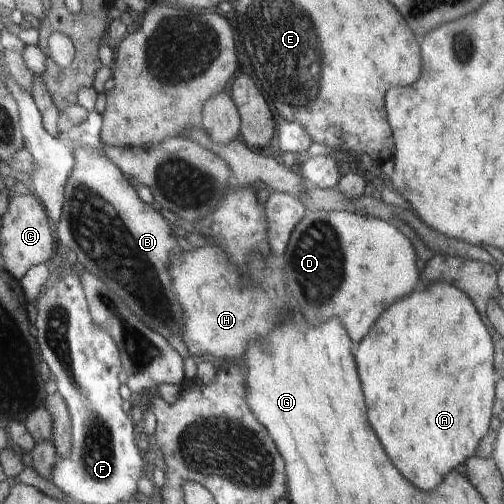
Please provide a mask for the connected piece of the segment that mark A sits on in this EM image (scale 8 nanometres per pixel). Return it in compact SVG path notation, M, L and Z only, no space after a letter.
M450 283L436 284L430 290L412 294L382 314L378 326L370 330L370 338L358 348L358 370L362 370L362 386L366 386L366 402L370 402L370 422L382 438L382 446L390 450L390 458L398 462L398 470L422 486L434 490L440 478L476 456L478 442L490 428L492 402L495 399L492 337L470 297Z

